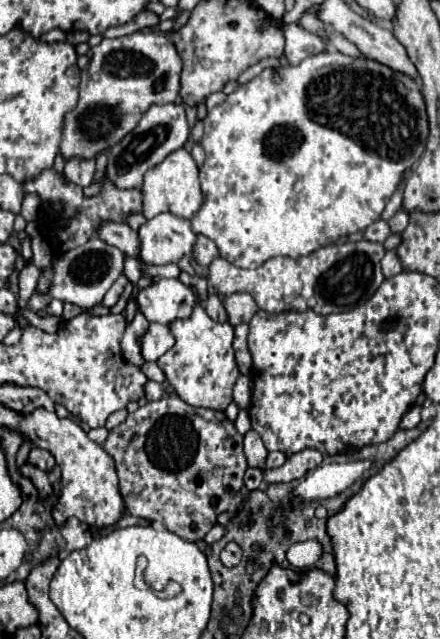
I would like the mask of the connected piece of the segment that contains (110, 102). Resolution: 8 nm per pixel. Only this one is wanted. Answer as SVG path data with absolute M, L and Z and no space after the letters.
M136 31L132 35L118 37L118 39L102 39L100 45L90 49L88 57L90 57L90 63L88 63L90 79L82 79L78 105L74 111L66 113L66 119L64 119L64 135L62 135L62 145L60 145L60 153L64 155L64 159L96 157L102 149L110 149L126 133L130 133L138 125L140 117L148 111L150 105L174 103L180 97L182 59L174 43L168 41L164 33Z

